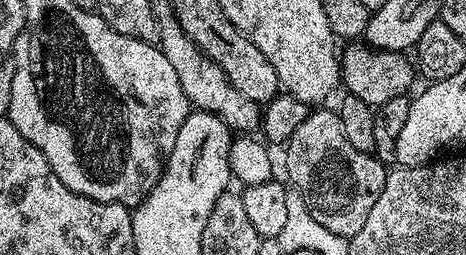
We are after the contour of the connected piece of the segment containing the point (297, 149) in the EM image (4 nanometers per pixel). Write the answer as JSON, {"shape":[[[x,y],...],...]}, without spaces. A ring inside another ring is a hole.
{"shape":[[[322,106],[317,110],[307,111],[304,122],[296,126],[296,130],[285,141],[286,148],[286,176],[300,198],[304,198],[304,206],[308,206],[308,214],[320,222],[320,226],[332,230],[332,234],[340,234],[347,238],[355,236],[368,222],[368,214],[372,214],[372,206],[376,206],[376,198],[380,198],[380,190],[384,190],[384,182],[388,171],[387,165],[377,156],[356,150],[352,142],[344,134],[344,126],[340,126],[340,118],[337,111]]]}

